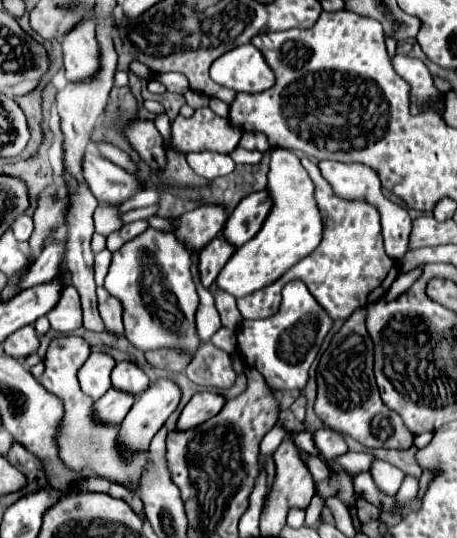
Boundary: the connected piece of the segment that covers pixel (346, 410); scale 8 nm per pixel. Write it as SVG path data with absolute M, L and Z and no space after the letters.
M366 307L354 311L334 335L328 349L324 351L318 365L318 397L316 415L330 429L342 431L358 439L366 447L388 447L388 449L410 449L414 445L414 435L402 423L400 415L388 409L374 381L374 347L366 331Z

